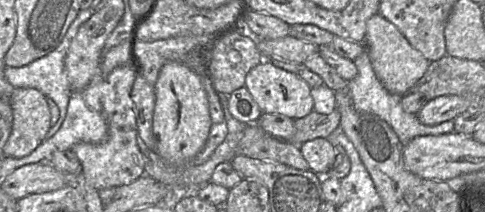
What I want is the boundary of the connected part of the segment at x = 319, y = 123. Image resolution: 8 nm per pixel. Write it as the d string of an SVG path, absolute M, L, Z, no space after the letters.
M337 109L330 114L312 111L303 118L294 119L295 133L290 142L301 145L316 138L329 138L340 129L341 115Z

